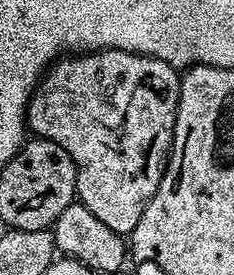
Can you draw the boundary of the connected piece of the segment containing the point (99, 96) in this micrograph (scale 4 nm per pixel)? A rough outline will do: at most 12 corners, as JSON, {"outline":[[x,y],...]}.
{"outline":[[68,54],[28,100],[31,135],[76,167],[119,236],[164,177],[177,69]]}

